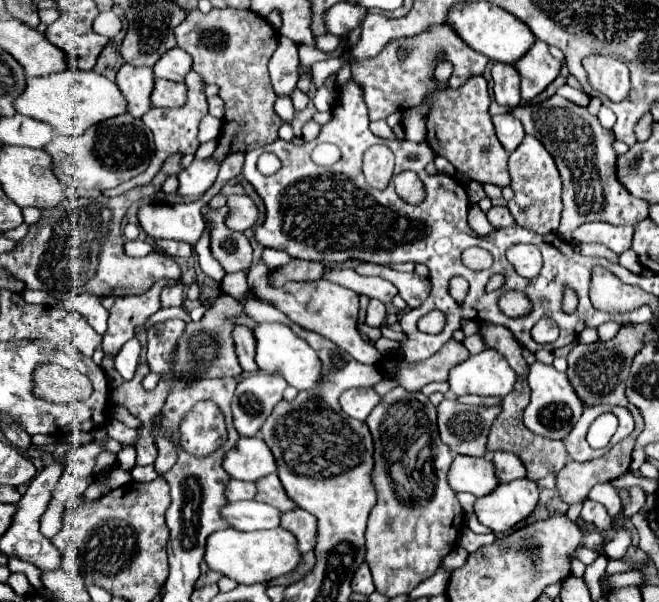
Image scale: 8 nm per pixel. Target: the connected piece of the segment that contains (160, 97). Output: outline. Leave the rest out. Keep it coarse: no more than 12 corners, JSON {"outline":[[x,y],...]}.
{"outline":[[155,80],[151,104],[177,108],[187,102],[187,86]]}

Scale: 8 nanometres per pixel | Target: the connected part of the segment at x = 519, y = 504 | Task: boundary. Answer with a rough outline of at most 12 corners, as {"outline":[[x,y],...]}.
{"outline":[[531,480],[499,484],[475,514],[495,534],[529,518],[539,502]]}

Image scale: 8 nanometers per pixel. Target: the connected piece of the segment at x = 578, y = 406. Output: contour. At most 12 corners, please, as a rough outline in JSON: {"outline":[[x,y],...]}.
{"outline":[[553,366],[529,372],[525,426],[563,440],[581,418],[583,400]]}

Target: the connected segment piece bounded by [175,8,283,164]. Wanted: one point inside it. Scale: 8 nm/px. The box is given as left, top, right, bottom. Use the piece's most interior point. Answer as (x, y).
(230, 48)

